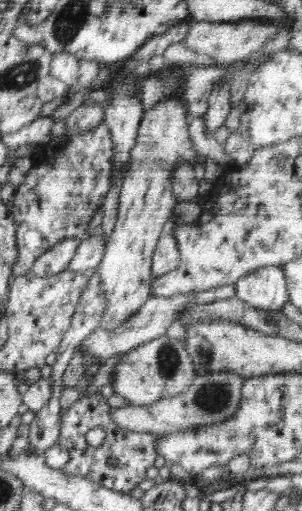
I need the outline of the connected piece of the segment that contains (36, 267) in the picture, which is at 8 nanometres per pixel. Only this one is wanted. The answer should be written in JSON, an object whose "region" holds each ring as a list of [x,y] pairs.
{"region":[[[81,237],[66,238],[60,243],[53,245],[35,259],[32,265],[32,273],[36,276],[53,276],[67,269],[67,265],[72,261],[77,247],[80,245]]]}

